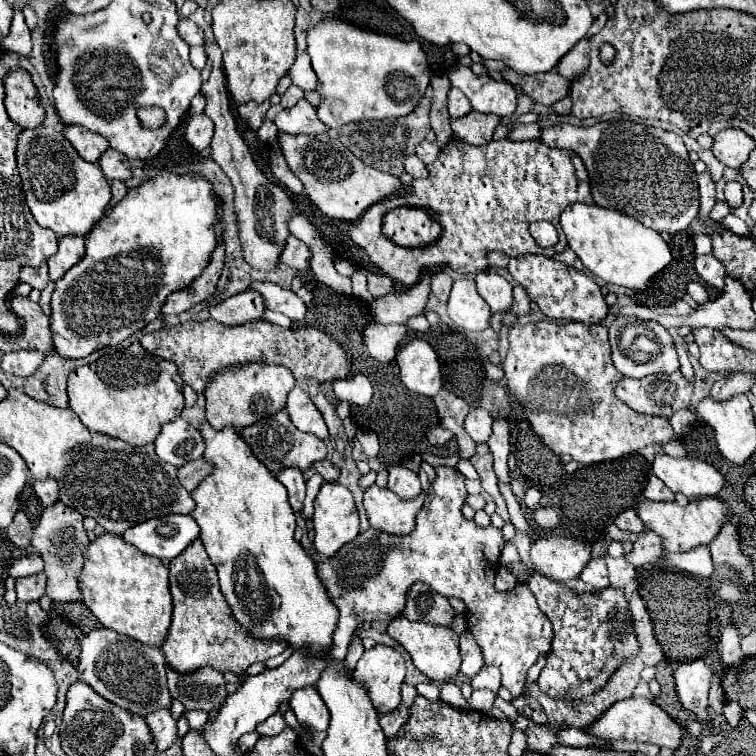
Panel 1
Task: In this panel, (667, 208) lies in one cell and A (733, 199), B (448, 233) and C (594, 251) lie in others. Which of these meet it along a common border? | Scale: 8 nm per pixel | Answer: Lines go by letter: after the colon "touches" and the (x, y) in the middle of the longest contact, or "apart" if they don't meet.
A: apart
B: touches (578, 157)
C: touches (627, 216)

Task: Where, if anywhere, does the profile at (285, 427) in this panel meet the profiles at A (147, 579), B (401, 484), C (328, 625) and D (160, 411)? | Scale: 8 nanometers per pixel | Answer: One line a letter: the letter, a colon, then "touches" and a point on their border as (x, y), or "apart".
A: apart
B: apart
C: touches (254, 453)
D: apart

